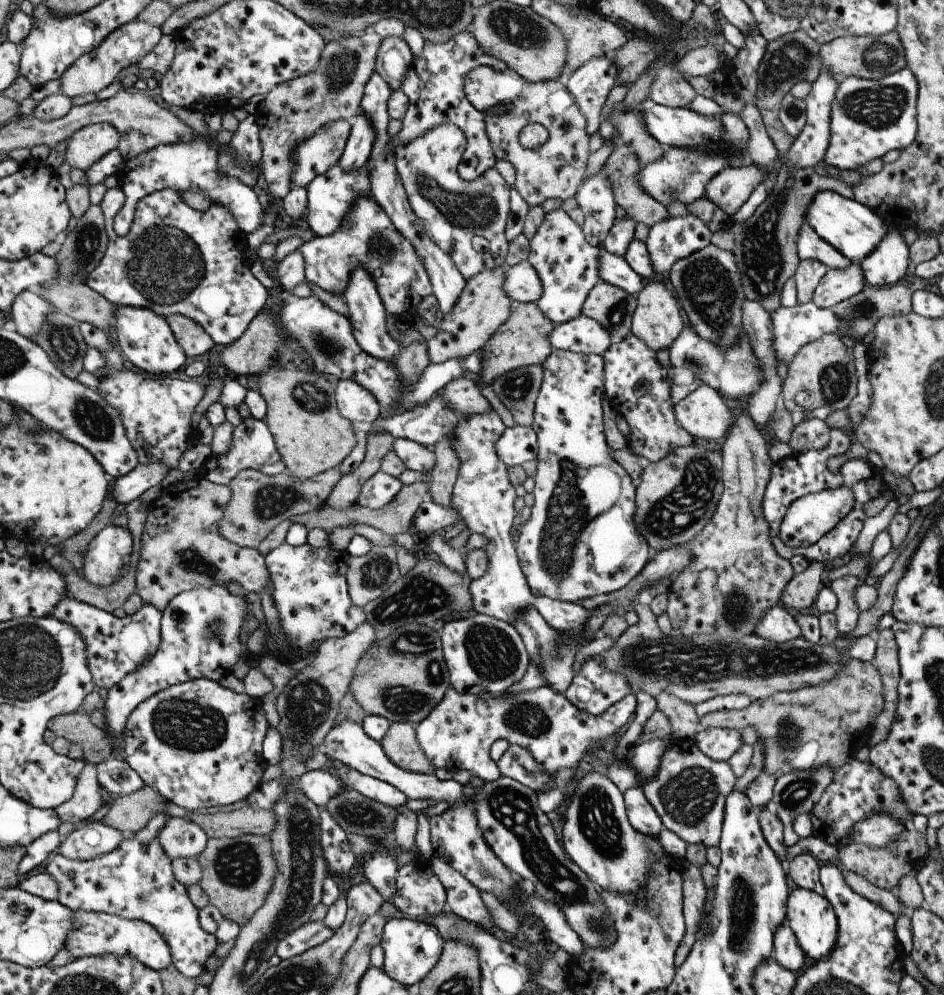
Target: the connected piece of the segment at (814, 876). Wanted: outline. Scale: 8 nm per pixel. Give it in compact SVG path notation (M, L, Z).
M802 853L795 856L786 868L787 876L792 878L800 889L808 889L823 895L823 886L820 882L820 867L818 862L810 853Z

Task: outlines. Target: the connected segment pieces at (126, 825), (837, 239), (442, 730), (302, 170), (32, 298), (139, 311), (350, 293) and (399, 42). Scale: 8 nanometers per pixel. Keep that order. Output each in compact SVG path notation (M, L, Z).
M145 784L136 792L112 800L111 808L102 822L123 833L135 834L141 831L154 815L162 811L170 817L183 819L188 818L190 814Z
M818 191L807 206L805 220L822 240L831 244L854 264L860 264L887 233L884 220L873 209L834 191Z
M548 685L529 691L517 693L504 693L493 695L484 693L478 696L472 693L458 692L450 687L444 693L442 700L430 711L430 714L415 725L415 735L419 745L424 751L434 770L449 770L452 774L458 774L458 770L468 770L472 776L485 780L495 780L500 776L498 765L490 758L490 746L498 742L498 738L504 738L510 745L520 745L529 750L535 761L543 766L543 769L551 776L551 780L542 791L555 788L556 771L559 768L576 768L580 760L584 758L592 747L601 746L601 742L610 738L618 728L630 723L637 707L637 696L634 693L627 694L622 700L610 705L610 708L597 717L587 712L578 710L562 694L554 692Z
M331 122L293 150L292 189L306 189L309 182L337 164L349 137L350 122Z
M23 290L17 294L11 306L12 322L14 322L11 327L31 340L35 334L39 333L45 316L48 316L53 309L37 290Z
M124 305L116 307L113 320L116 336L118 336L116 340L122 348L122 355L138 370L142 370L150 376L164 377L187 366L186 353L178 344L169 323L166 318L156 314L154 310Z
M358 267L351 275L346 292L342 296L348 309L347 317L350 319L353 335L356 342L368 355L393 362L396 360L402 346L400 342L392 338L386 329L386 311L382 299L376 290L376 285L371 276L365 271L365 267Z
M383 38L376 57L375 72L391 86L393 91L397 91L413 64L413 58L412 51L403 38Z

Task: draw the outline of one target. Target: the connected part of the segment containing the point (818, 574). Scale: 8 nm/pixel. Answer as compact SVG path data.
M810 563L806 570L790 579L781 594L780 604L793 613L810 608L825 585L824 574L824 564Z

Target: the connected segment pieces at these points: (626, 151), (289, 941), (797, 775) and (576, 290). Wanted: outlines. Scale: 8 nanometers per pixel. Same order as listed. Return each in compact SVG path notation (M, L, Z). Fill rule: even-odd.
M622 142L610 153L603 166L603 171L611 182L615 202L624 208L628 218L636 222L644 222L644 224L651 227L668 219L669 212L661 202L645 193L643 186L638 180L640 169L641 166L638 157L628 145L624 145Z
M310 921L285 936L277 946L276 954L289 959L326 942L335 930L324 926L323 921Z
M828 765L818 767L812 770L798 770L779 776L774 785L773 797L767 804L767 808L776 813L783 824L783 843L790 848L797 843L801 837L796 834L793 824L798 816L809 813L814 805L821 799L821 794L830 786L833 781L835 770Z
M561 208L545 214L537 233L529 241L527 259L543 284L543 295L535 302L538 308L554 325L578 318L588 293L601 280L598 270L600 249L586 242L582 227Z

